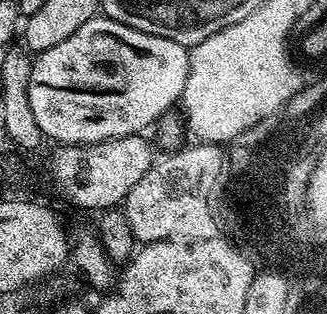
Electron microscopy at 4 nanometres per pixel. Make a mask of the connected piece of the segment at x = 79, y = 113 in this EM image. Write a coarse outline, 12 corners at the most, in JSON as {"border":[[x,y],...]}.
{"border":[[90,18],[40,51],[44,139],[146,131],[182,99],[188,47]]}

